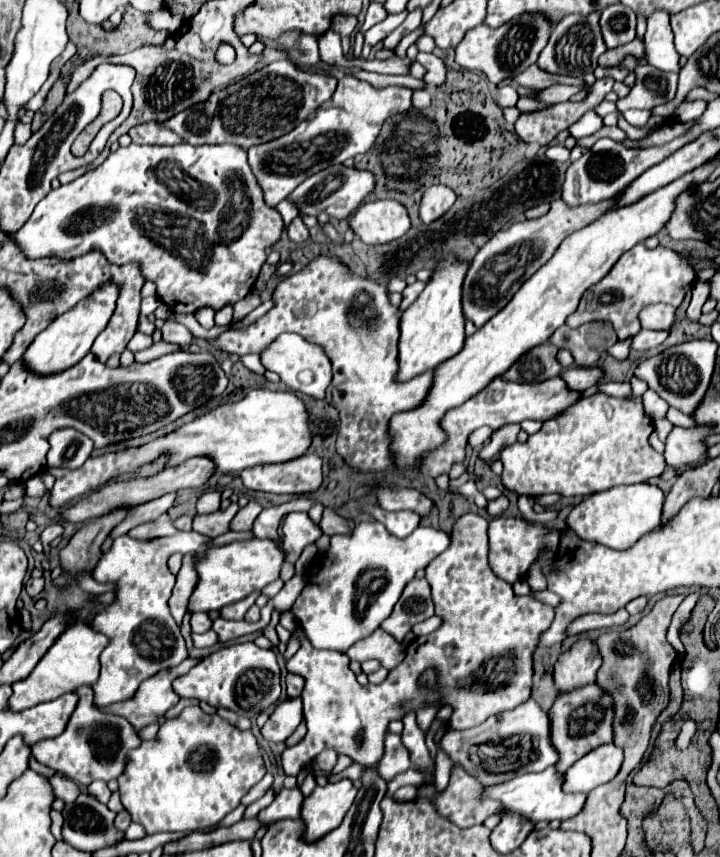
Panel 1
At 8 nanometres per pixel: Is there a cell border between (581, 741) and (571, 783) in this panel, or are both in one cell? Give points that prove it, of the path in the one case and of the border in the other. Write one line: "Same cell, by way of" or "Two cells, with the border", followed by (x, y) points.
Two cells, with the border (565, 774), (573, 763), (576, 763), (587, 753), (590, 753), (594, 748), (614, 742)

